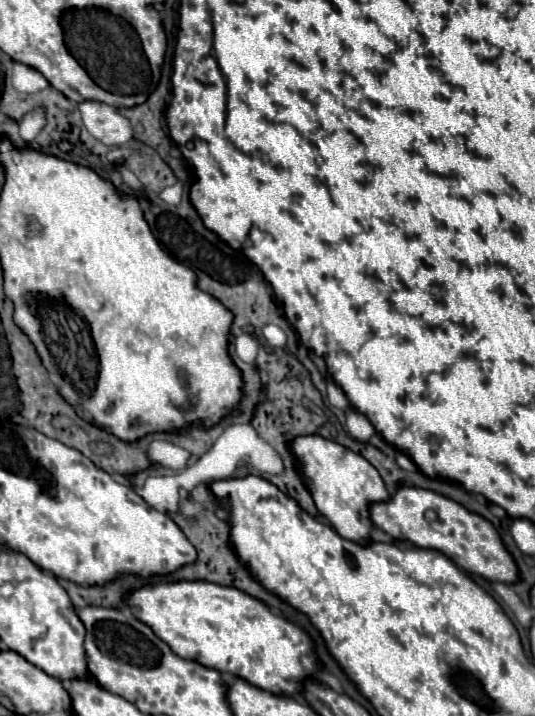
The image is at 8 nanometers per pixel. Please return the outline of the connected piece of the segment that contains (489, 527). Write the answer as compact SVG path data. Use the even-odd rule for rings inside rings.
M399 486L389 500L369 504L369 516L371 522L389 536L411 542L417 548L437 550L471 574L505 584L517 580L517 566L505 550L493 524L447 496L425 488Z

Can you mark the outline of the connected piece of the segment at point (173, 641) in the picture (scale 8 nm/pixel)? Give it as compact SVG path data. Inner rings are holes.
M203 580L157 582L133 590L125 602L137 620L153 628L177 656L239 676L261 690L297 696L303 688L301 680L311 676L317 666L313 642L307 632L281 616L273 616L265 604L237 588Z

